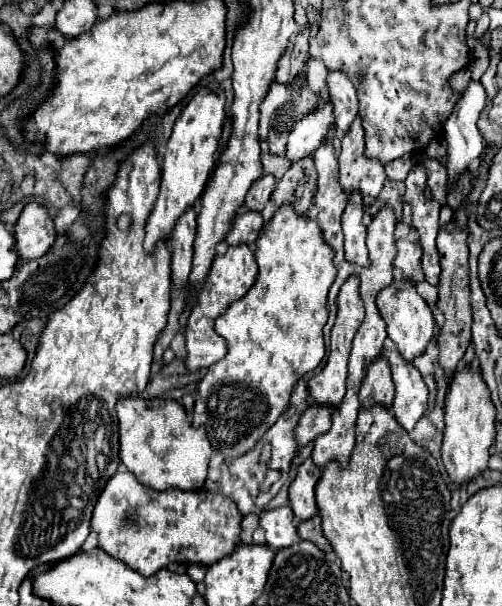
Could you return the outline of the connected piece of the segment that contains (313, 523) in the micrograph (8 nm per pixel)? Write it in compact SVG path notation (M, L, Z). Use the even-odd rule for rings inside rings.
M315 515L315 517L311 517L311 519L307 519L307 521L301 521L299 525L297 525L297 533L299 533L299 537L301 539L307 539L307 541L311 541L311 543L315 543L319 549L323 549L325 553L331 553L333 551L333 547L329 545L329 541L323 537L323 533L321 533L321 517L319 515Z

